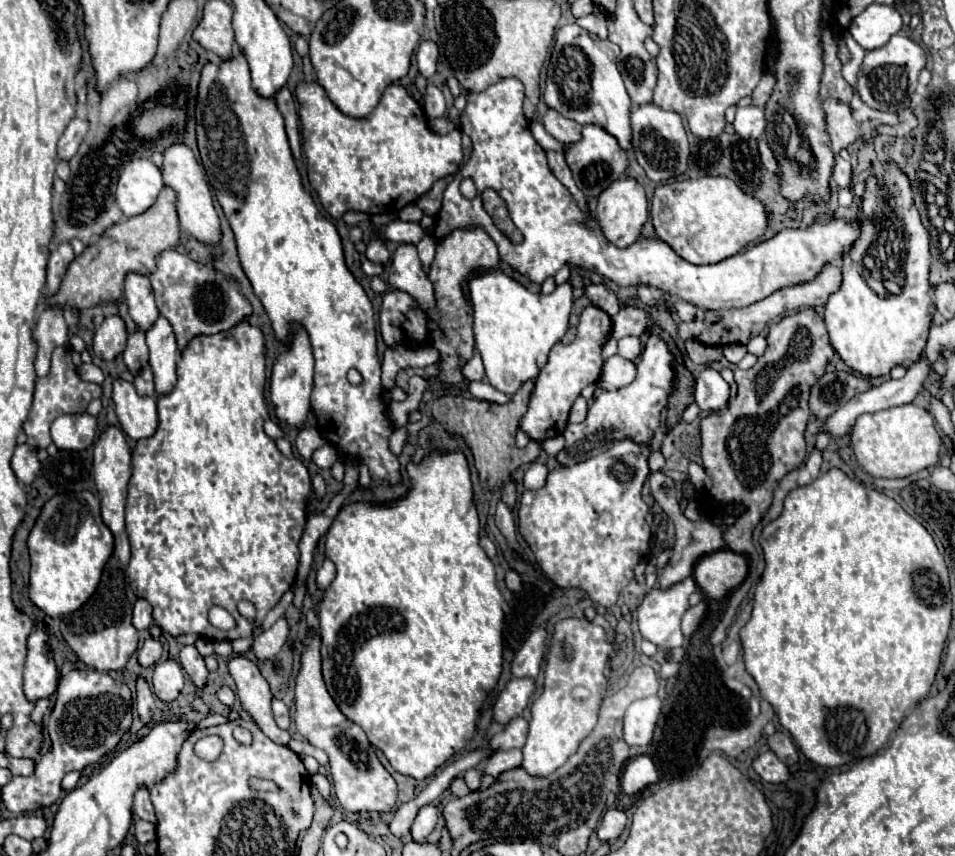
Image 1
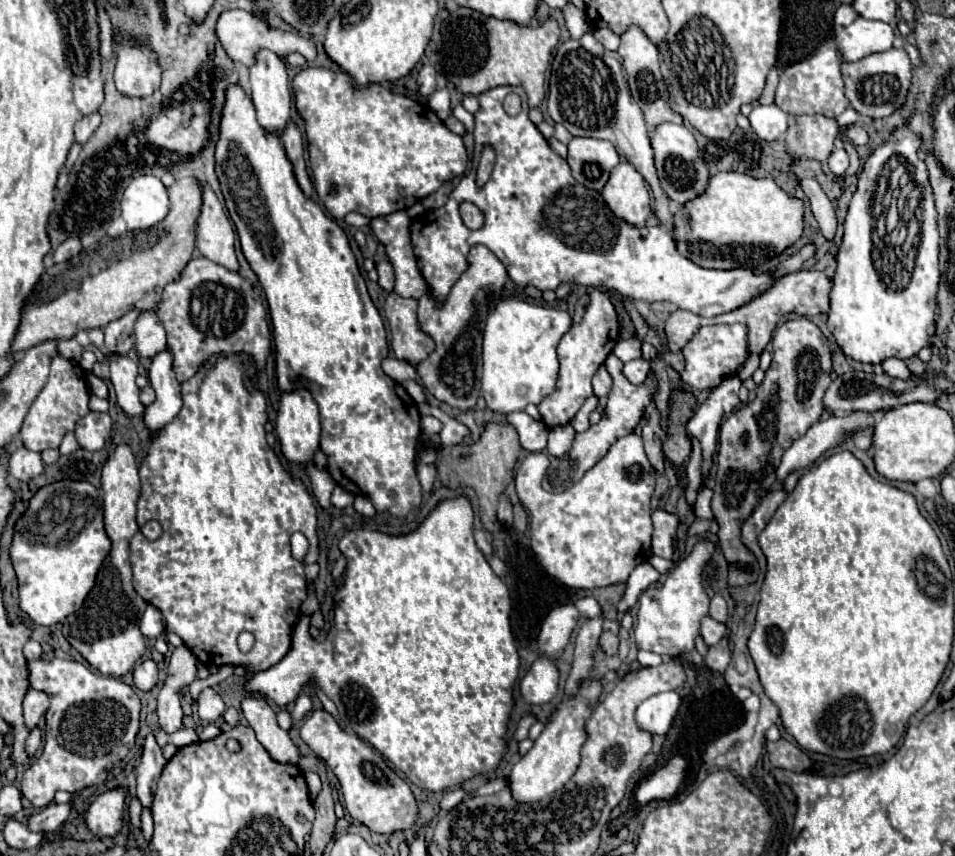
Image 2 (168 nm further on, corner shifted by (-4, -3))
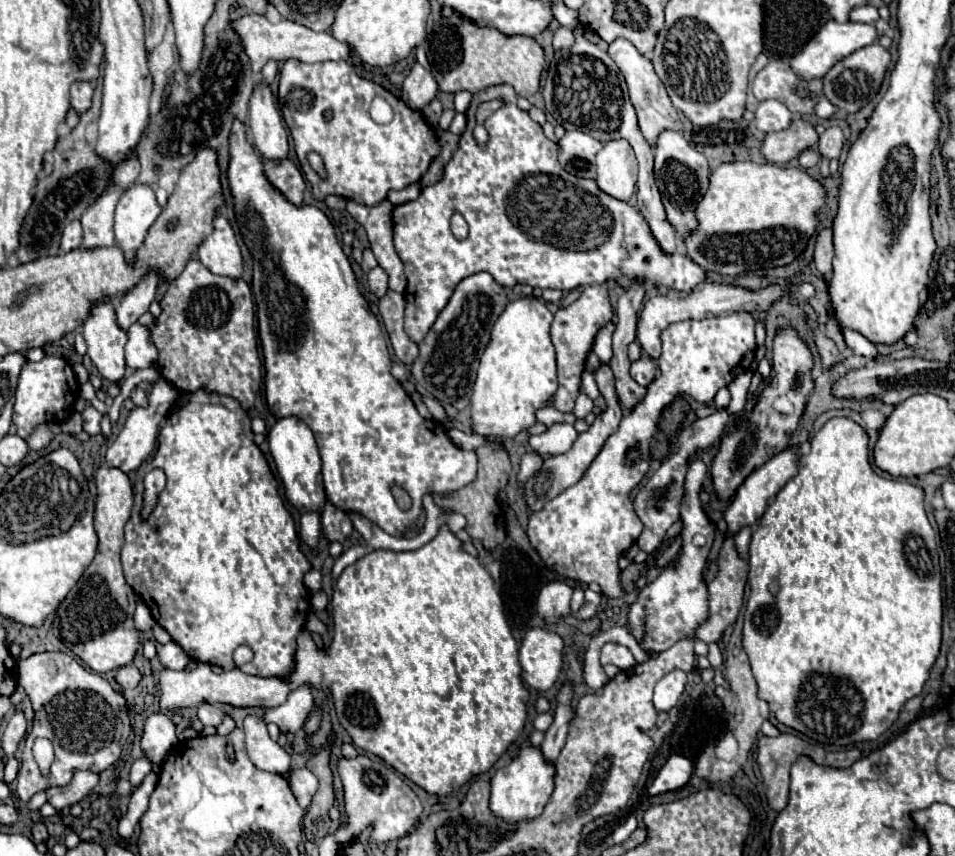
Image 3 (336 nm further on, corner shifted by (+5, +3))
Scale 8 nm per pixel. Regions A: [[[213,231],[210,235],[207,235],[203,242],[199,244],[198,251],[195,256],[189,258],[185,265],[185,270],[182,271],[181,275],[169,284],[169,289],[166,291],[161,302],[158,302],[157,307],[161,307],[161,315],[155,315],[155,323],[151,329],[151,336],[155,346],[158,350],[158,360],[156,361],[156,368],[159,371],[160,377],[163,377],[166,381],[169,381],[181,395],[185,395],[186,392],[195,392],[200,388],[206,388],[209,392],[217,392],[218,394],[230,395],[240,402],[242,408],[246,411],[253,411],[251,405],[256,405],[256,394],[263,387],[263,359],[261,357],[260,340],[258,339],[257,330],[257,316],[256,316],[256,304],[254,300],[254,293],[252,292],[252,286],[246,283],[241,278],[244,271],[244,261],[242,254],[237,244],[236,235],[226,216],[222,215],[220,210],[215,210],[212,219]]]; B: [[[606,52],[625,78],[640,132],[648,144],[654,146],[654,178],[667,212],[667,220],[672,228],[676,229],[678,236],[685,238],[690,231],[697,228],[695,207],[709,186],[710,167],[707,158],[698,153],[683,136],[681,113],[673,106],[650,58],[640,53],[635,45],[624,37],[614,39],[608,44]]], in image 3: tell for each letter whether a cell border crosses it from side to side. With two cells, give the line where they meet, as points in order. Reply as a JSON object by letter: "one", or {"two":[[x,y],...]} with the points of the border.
{"A":{"two":[[194,256],[217,275],[240,278]]},"B":{"two":[[681,132],[670,128],[663,130],[655,139],[655,146]]}}

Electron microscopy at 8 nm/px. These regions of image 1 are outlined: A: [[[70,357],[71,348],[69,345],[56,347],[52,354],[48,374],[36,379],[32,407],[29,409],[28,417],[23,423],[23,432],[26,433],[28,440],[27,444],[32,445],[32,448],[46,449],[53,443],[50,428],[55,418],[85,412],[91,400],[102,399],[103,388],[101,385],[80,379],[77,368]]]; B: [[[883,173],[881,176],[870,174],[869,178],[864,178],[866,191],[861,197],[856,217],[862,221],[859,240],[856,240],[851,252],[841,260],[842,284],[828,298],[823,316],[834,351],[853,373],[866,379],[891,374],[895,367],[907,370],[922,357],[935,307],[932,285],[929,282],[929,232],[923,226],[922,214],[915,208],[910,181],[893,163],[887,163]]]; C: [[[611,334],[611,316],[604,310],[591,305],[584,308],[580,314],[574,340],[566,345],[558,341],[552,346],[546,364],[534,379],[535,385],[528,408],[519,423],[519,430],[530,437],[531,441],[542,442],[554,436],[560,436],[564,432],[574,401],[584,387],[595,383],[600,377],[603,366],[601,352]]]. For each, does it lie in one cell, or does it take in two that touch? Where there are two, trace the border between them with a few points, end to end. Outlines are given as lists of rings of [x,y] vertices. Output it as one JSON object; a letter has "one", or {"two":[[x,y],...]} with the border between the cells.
{"A":"one","B":"one","C":"one"}

